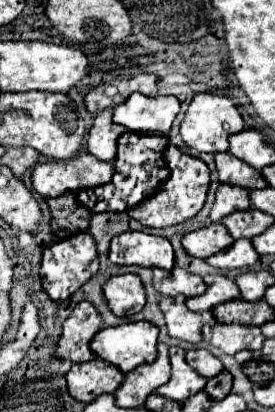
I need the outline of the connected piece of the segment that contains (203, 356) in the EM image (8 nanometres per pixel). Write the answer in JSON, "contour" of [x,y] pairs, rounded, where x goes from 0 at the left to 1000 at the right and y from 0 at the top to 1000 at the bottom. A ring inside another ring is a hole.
{"contour":[[[695,847],[673,857],[673,876],[745,920],[767,920],[811,900],[811,881],[745,847]]]}

